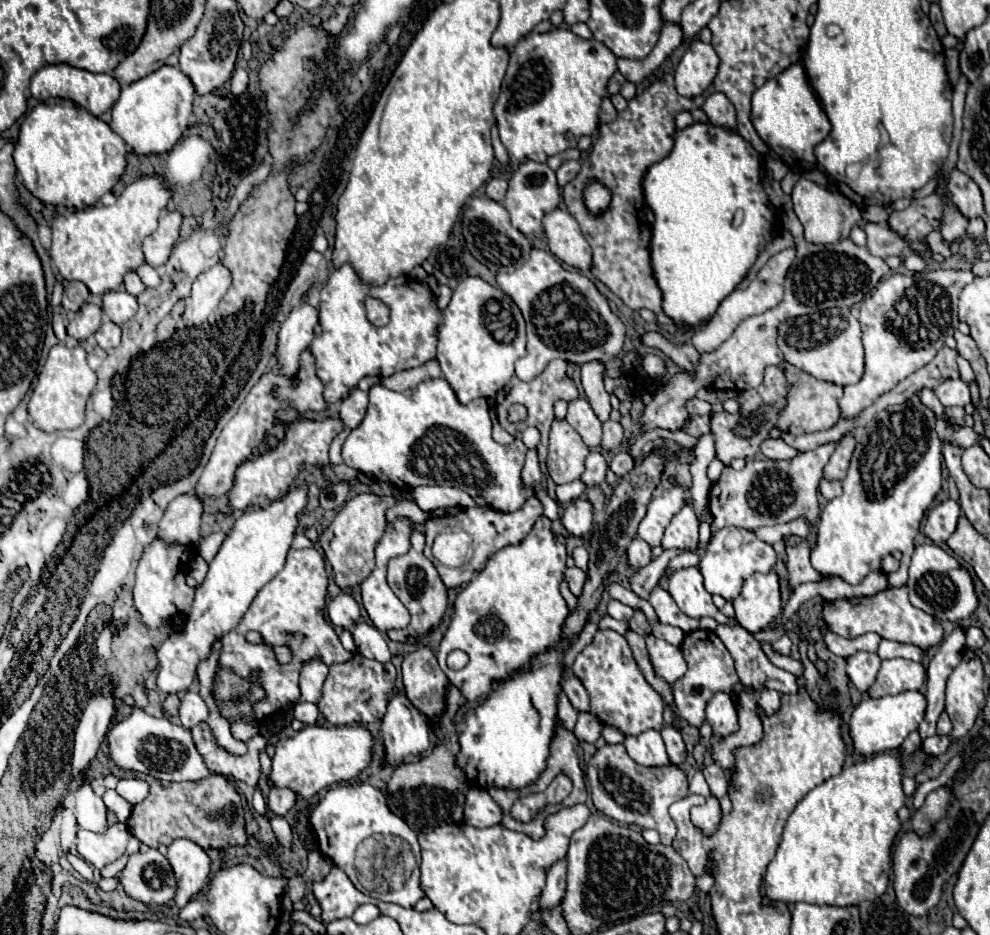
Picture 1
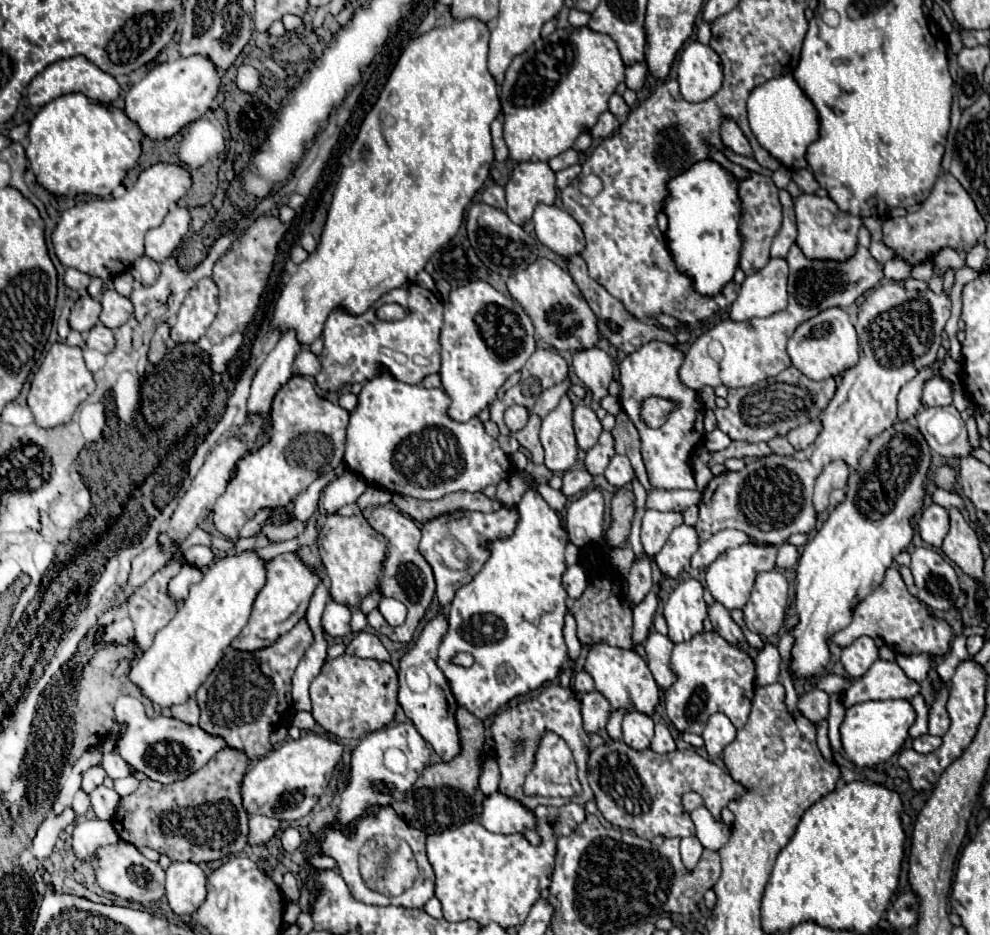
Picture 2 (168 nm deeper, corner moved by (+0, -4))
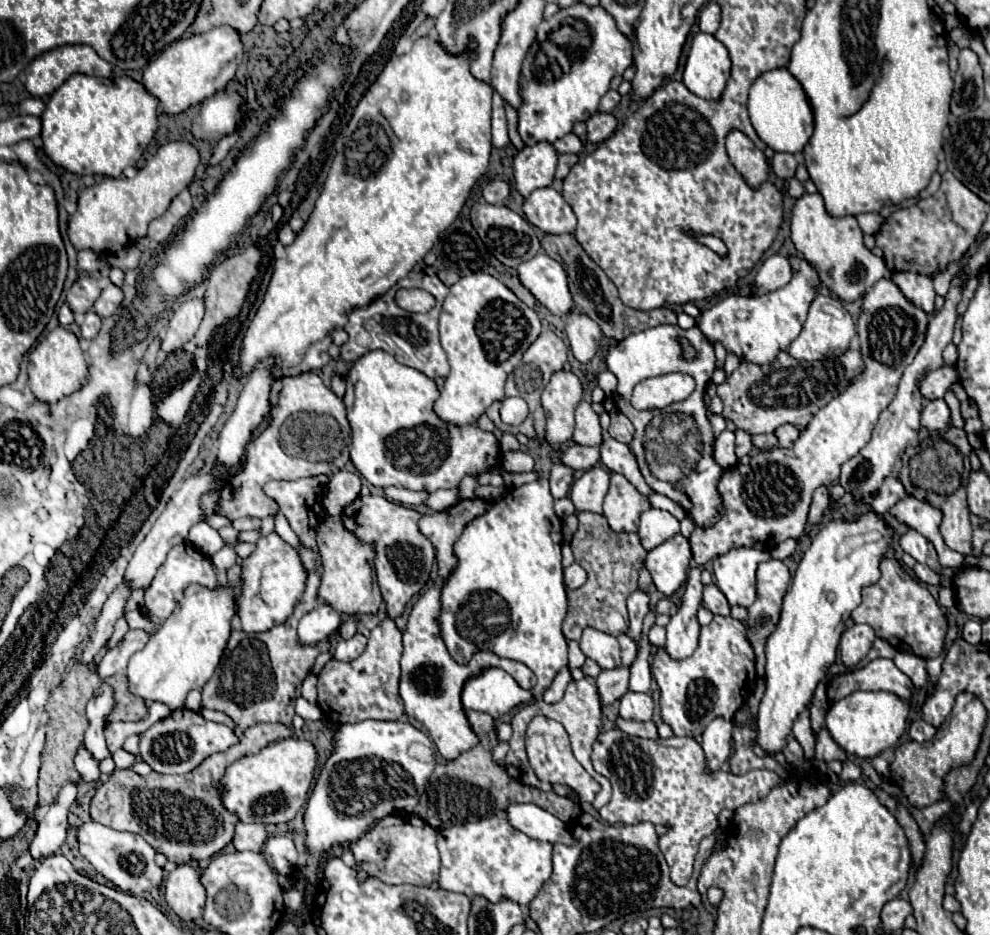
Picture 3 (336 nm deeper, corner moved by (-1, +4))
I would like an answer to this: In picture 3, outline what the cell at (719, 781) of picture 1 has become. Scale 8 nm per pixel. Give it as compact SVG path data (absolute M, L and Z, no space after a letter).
M619 728L599 734L593 744L591 760L593 766L603 776L609 776L613 784L613 796L599 812L603 822L653 822L669 828L661 844L667 854L665 858L669 860L671 882L675 886L685 886L689 882L699 842L715 832L719 826L717 814L723 808L735 810L741 804L759 802L771 792L771 788L781 784L781 778L771 770L749 770L743 776L735 776L725 770L709 772L703 748L695 738L671 736L669 740L649 740L629 736Z

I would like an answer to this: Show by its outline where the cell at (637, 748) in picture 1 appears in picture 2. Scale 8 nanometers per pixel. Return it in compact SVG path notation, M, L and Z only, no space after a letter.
M630 712L624 716L622 722L622 730L624 730L624 742L638 750L644 752L650 748L650 742L654 738L654 722L650 716L642 714L642 712Z

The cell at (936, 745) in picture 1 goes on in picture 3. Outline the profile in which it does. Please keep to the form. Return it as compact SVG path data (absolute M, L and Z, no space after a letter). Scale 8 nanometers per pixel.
M915 718L909 726L909 738L915 740L915 742L927 742L935 736L935 728L931 724L927 724L925 720L921 718Z

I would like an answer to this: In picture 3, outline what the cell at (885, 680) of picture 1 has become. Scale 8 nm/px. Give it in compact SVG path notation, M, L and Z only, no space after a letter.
M875 658L867 666L837 674L827 682L829 702L837 702L857 690L885 690L909 702L915 686L889 658Z

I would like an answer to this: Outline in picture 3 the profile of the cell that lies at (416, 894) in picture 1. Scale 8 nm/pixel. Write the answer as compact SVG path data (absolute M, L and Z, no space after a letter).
M415 814L385 816L381 822L377 822L373 830L369 830L349 848L357 858L359 876L379 876L381 880L387 880L387 884L419 884L419 886L431 886L433 882L439 880L437 830L433 830Z

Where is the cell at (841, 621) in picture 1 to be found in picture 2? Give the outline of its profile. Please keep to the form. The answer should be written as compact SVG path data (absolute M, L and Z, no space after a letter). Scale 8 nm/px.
M892 566L886 570L884 582L854 608L852 622L846 628L834 632L830 636L830 642L840 648L846 648L860 636L870 636L870 638L880 636L896 654L930 652L934 656L944 656L950 650L952 630L946 620L934 618L928 612L928 608L924 604L920 604L920 600L908 592L898 570Z

